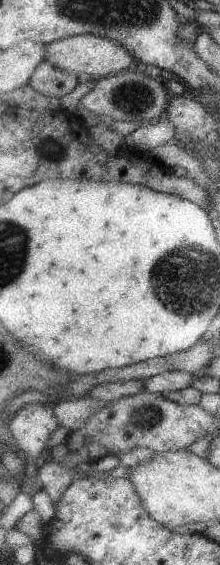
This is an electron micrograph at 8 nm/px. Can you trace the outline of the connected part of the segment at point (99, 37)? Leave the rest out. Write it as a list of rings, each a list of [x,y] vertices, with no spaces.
[[[75,34],[46,45],[46,60],[71,73],[87,72],[95,80],[128,70],[137,59],[131,50],[107,34]]]

